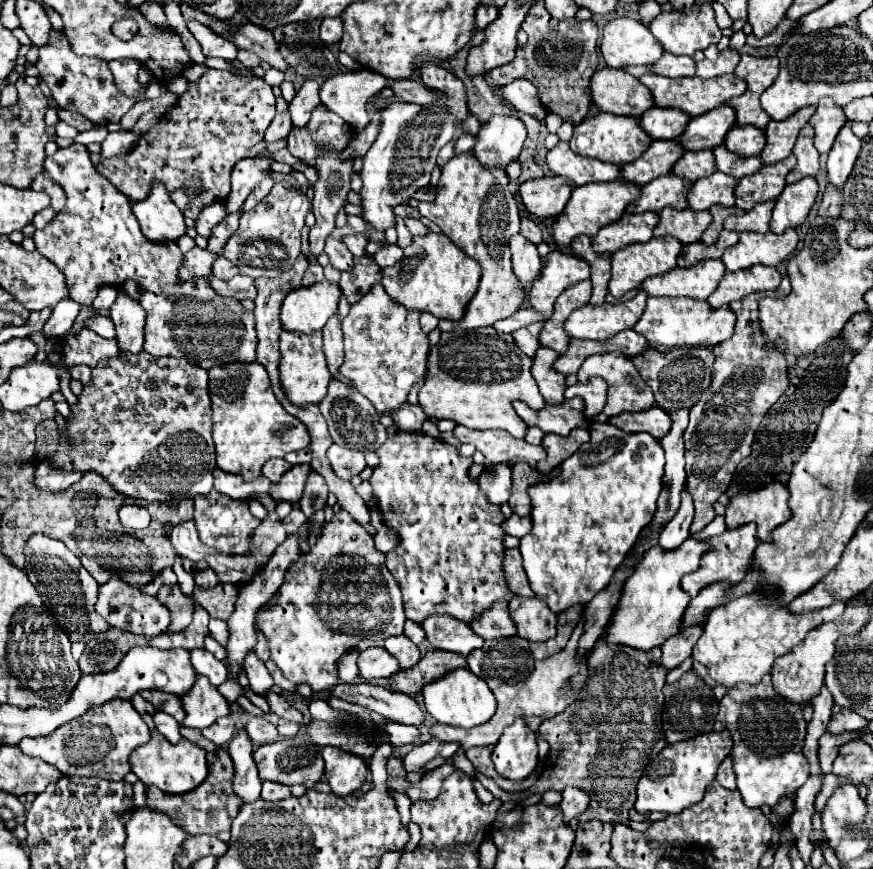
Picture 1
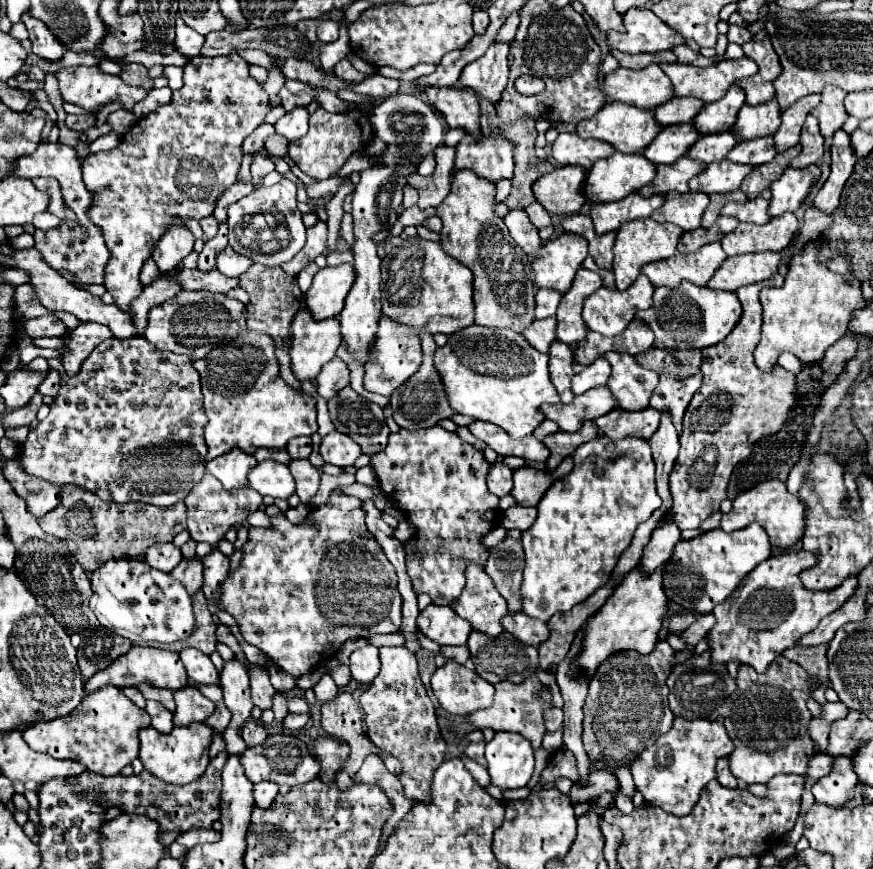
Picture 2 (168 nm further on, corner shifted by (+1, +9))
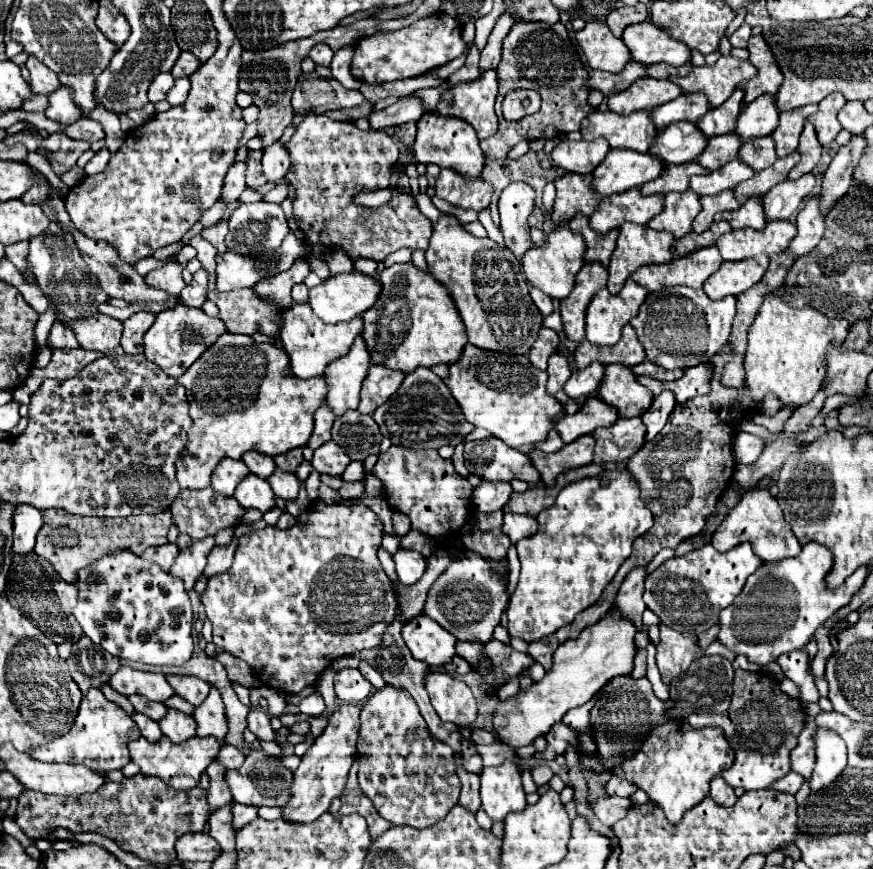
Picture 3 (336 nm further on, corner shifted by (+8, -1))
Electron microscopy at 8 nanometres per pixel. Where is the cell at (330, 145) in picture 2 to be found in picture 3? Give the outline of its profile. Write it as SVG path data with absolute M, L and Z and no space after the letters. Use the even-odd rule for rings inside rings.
M308 113L304 121L296 127L296 133L292 135L292 139L284 147L290 153L290 169L288 169L286 181L296 189L296 197L292 201L294 205L292 217L296 225L304 231L304 239L308 243L320 245L326 249L338 247L338 249L344 249L350 259L368 257L372 261L384 261L390 253L394 253L400 247L410 247L414 251L428 249L432 223L420 213L412 195L402 195L398 189L394 189L390 201L378 209L360 207L354 203L354 197L360 193L390 187L392 167L398 163L400 151L394 139L386 131L362 131L350 121L334 121L326 115Z

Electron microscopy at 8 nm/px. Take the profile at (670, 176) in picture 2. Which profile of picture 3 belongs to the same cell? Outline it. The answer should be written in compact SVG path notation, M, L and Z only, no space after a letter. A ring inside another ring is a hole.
M690 161L684 165L666 165L662 175L654 181L648 181L642 185L642 195L666 195L670 191L686 191L688 189L688 179L692 175L708 175L710 169L704 169L698 161Z

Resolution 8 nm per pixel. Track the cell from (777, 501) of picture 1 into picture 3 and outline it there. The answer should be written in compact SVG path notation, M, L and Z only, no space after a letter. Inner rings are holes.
M754 489L748 491L738 505L726 515L726 519L720 523L716 533L712 535L712 547L720 553L734 549L740 543L750 543L752 551L762 561L782 561L786 557L796 557L800 553L800 543L796 541L790 525L782 517L782 509L778 507L776 499L766 489Z

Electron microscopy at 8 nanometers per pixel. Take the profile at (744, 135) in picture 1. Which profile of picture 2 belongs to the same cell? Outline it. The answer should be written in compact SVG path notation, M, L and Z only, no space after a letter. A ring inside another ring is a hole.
M771 99L769 103L761 103L759 107L743 105L731 133L735 135L737 141L769 137L777 131L779 123L781 123L781 109L777 101Z

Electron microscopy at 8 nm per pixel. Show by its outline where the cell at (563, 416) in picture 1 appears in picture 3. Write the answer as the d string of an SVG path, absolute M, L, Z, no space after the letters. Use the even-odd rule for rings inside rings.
M598 397L586 399L586 403L574 415L564 415L558 419L556 429L560 431L564 443L572 443L580 435L590 435L598 427L610 427L618 421L616 409L600 401Z

